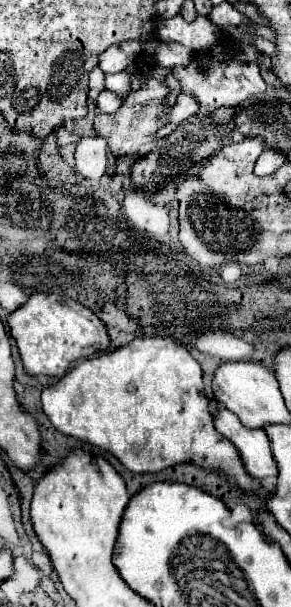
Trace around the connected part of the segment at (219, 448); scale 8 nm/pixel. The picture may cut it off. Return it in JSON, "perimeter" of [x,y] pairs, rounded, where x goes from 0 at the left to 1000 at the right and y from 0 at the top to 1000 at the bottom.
{"perimeter":[[[467,557],[385,583],[261,600],[220,623],[144,646],[144,672],[192,708],[392,748],[447,778],[550,778],[653,758],[694,771],[756,774],[825,804],[900,804],[887,791],[845,781],[818,741],[735,705],[715,656],[701,652],[687,600],[625,567],[584,557]]]}

